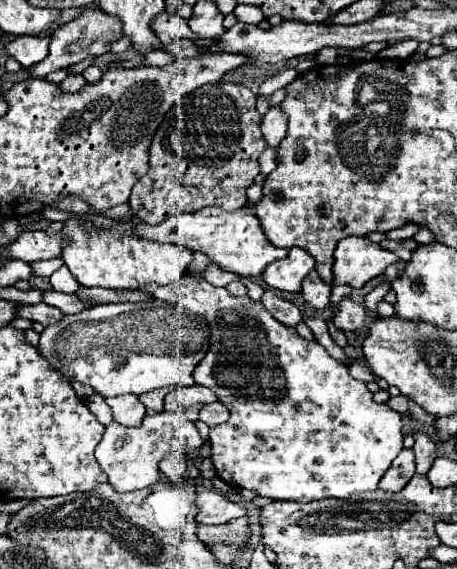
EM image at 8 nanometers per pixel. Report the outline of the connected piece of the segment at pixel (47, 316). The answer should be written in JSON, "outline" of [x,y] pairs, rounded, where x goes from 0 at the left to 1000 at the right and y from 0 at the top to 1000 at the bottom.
{"outline":[[[88,531],[88,534],[48,534],[39,555],[48,555],[48,559],[66,559],[66,562],[74,562],[74,566],[88,566],[88,569],[105,573],[105,569],[127,566],[140,552],[136,552],[127,541]]]}

